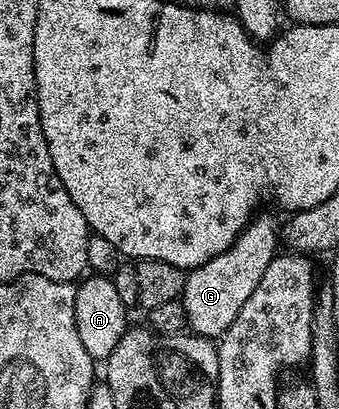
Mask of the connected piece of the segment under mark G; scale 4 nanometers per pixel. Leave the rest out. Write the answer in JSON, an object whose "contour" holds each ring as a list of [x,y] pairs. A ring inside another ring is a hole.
{"contour":[[[259,213],[237,237],[237,241],[225,253],[205,261],[205,265],[188,270],[183,286],[181,302],[187,314],[188,328],[194,334],[204,335],[206,339],[218,340],[237,321],[241,305],[249,301],[257,281],[261,281],[265,269],[275,259],[281,247],[281,227],[271,215]]]}

